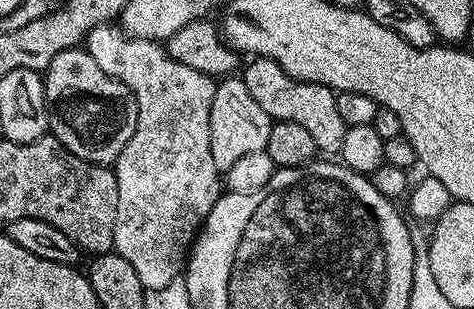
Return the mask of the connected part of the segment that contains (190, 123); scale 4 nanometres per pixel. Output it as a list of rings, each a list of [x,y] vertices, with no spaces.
[[[113,23],[100,24],[90,31],[84,41],[84,51],[104,74],[124,82],[138,103],[136,130],[112,165],[118,187],[114,251],[128,258],[147,290],[160,290],[160,286],[168,286],[168,282],[183,271],[188,253],[220,195],[220,169],[212,162],[210,145],[210,115],[216,80],[176,62],[159,41],[127,36]]]

